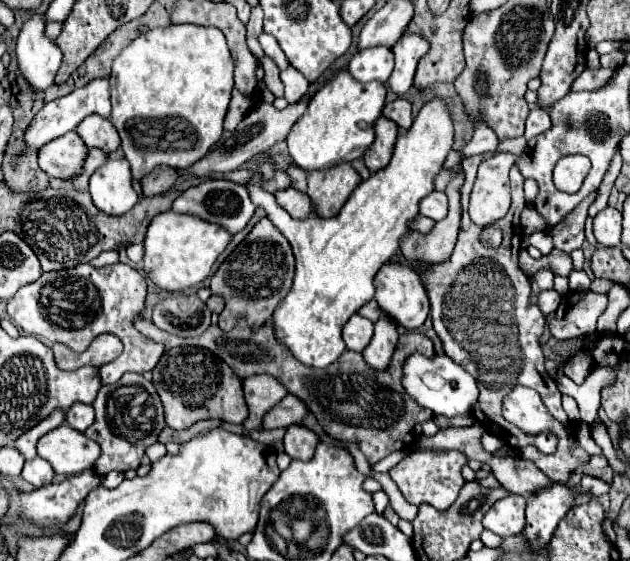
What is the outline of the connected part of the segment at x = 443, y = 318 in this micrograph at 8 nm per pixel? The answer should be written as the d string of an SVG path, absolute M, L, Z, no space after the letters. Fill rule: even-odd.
M472 156L472 158L466 158L462 162L462 170L464 170L464 184L462 184L462 222L460 222L460 234L458 234L458 242L456 242L456 248L454 248L454 254L450 260L446 260L444 264L438 264L430 270L426 270L422 274L422 284L428 292L428 298L430 298L430 314L432 314L432 322L434 322L434 330L438 332L442 344L444 344L444 350L446 354L456 360L466 372L470 372L476 380L478 380L478 388L480 388L480 398L478 398L478 404L476 404L476 410L482 412L482 414L476 414L480 422L492 426L488 430L496 430L492 432L494 436L498 436L500 440L504 440L510 448L514 450L522 450L524 446L534 445L538 450L550 454L554 452L556 448L556 438L552 434L538 434L538 436L530 436L522 432L520 428L516 428L514 424L510 424L508 420L504 420L502 416L502 400L504 396L514 388L514 386L528 386L528 388L534 388L548 412L552 414L556 420L562 422L562 426L572 426L566 412L562 410L562 404L560 404L560 390L556 386L554 380L544 380L544 370L540 366L544 366L544 356L542 356L542 348L540 348L540 338L546 330L546 316L540 312L538 306L532 306L530 304L530 282L528 278L522 274L522 270L518 268L518 252L520 252L520 212L524 210L526 202L524 202L524 190L522 190L522 184L524 184L524 178L522 174L514 174L510 176L512 178L512 206L506 214L506 218L498 220L496 226L502 230L504 238L502 238L502 244L498 248L488 248L480 242L480 232L482 228L476 226L470 216L468 216L468 196L470 196L470 190L472 190L472 184L476 180L476 170L482 162L482 156Z

